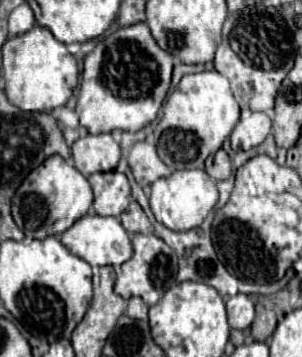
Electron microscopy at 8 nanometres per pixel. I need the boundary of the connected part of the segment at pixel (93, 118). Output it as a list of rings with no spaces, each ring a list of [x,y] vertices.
[[[136,23],[130,27],[116,29],[114,33],[104,37],[94,47],[94,51],[90,51],[84,59],[82,83],[80,83],[78,103],[76,103],[76,113],[80,117],[80,125],[86,127],[90,135],[112,133],[114,129],[140,131],[142,127],[150,125],[156,119],[158,109],[160,109],[160,105],[168,93],[170,77],[172,77],[172,55],[158,47],[148,25]]]

